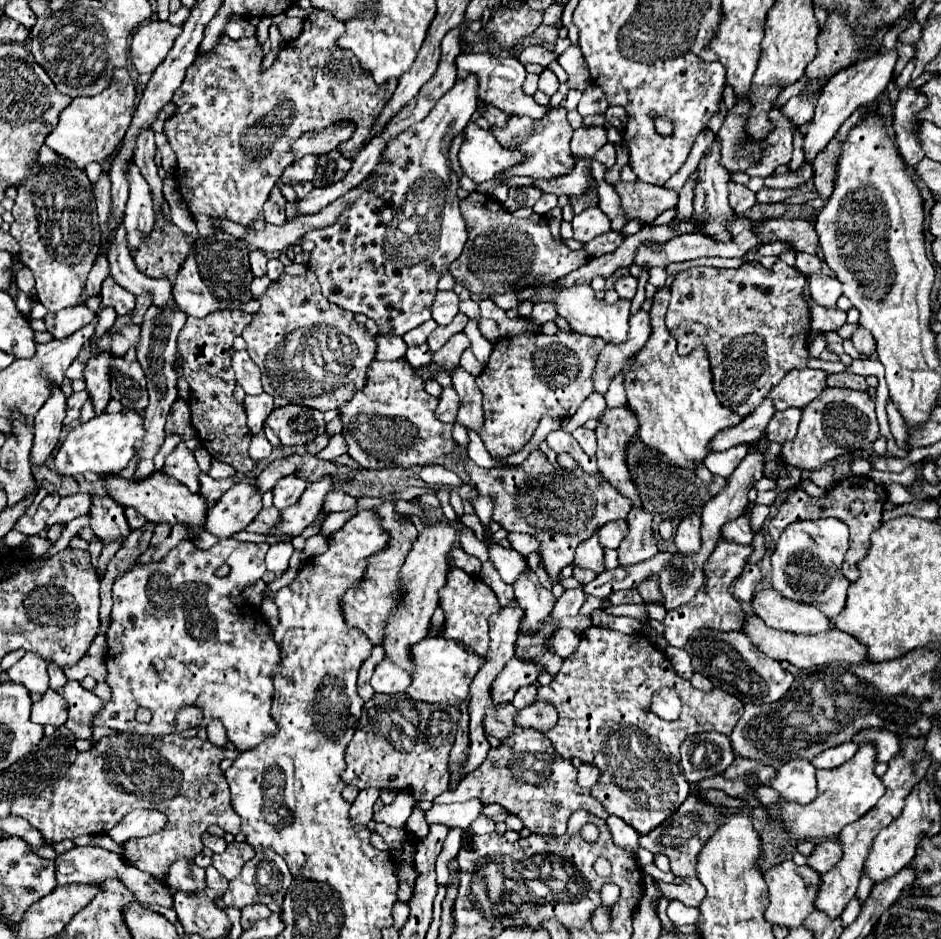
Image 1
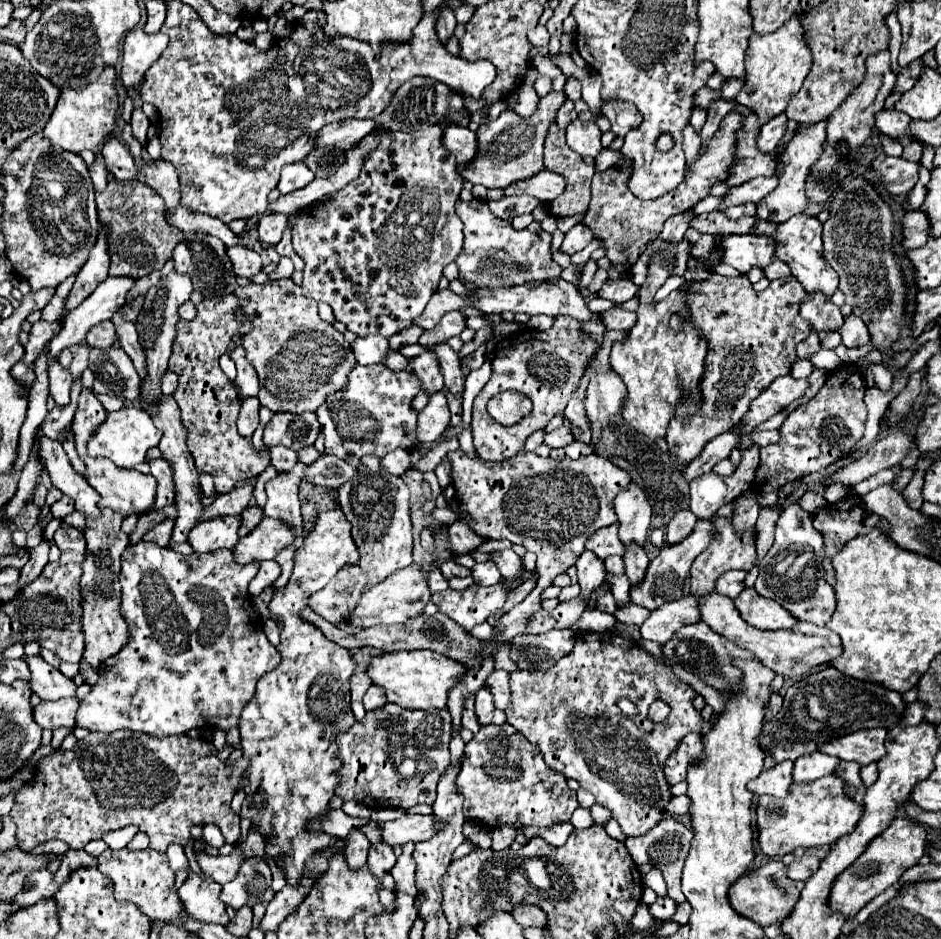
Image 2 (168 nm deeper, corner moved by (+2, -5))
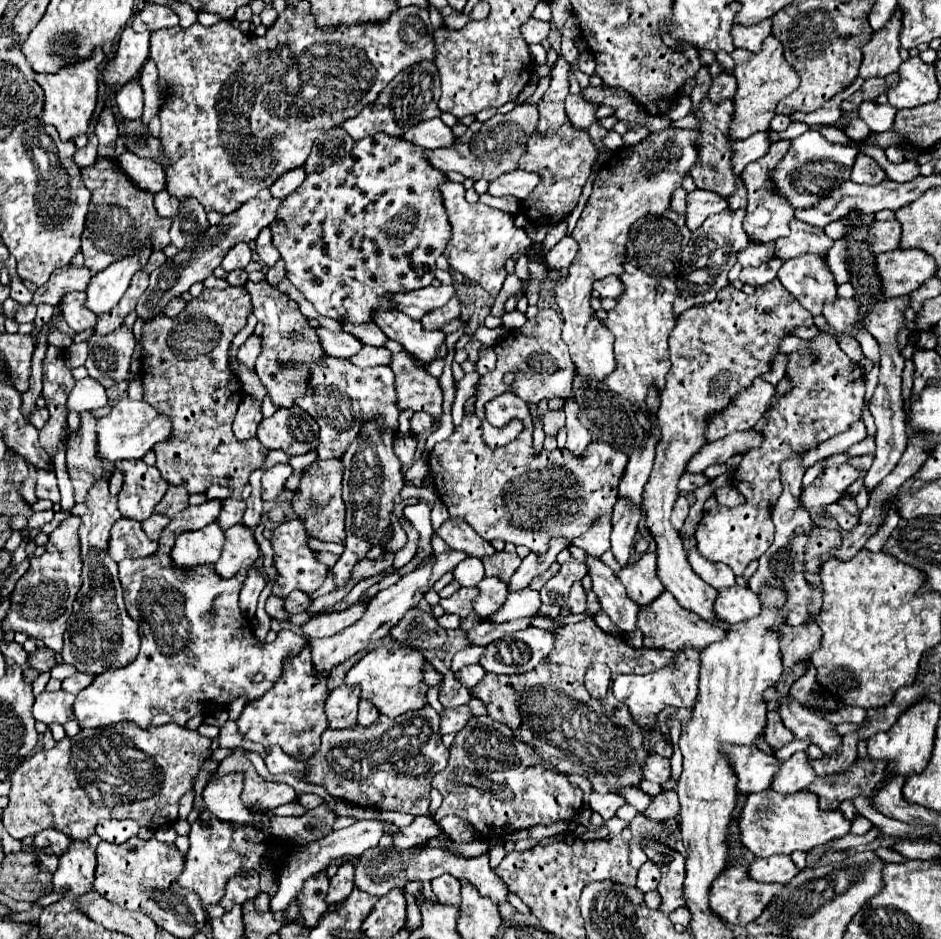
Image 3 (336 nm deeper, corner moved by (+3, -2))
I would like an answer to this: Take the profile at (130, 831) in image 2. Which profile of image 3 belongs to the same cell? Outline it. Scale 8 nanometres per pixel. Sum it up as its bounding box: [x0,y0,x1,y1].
[96,820,140,844]

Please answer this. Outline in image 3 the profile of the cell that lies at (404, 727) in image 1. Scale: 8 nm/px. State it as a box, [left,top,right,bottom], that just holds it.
[220,706,448,816]

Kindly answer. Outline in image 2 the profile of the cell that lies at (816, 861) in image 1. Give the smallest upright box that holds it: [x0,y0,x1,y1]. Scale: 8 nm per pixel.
[787,855,821,881]

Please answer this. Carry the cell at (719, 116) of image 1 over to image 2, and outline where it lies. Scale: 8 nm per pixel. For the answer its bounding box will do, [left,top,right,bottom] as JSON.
[693,86,721,109]

